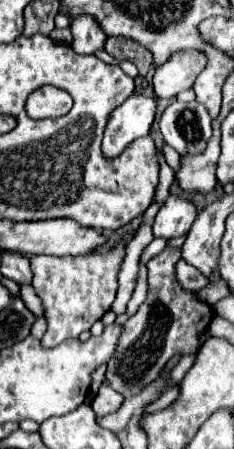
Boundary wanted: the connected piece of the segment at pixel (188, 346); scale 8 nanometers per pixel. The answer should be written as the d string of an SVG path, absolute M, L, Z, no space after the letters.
M165 246L165 250L157 256L153 256L149 262L147 262L147 268L149 268L149 296L147 300L139 306L139 310L127 320L125 324L125 330L123 330L123 336L119 340L119 346L117 346L117 352L113 354L113 358L109 360L107 364L107 378L111 380L111 388L121 392L125 398L129 396L135 396L139 394L149 382L153 382L163 366L175 356L175 354L189 354L189 352L195 352L197 350L197 340L199 336L205 332L205 328L209 326L211 322L211 308L197 300L191 292L185 292L177 278L175 278L175 264L177 260L181 258L181 250L179 248L173 248L173 246Z

